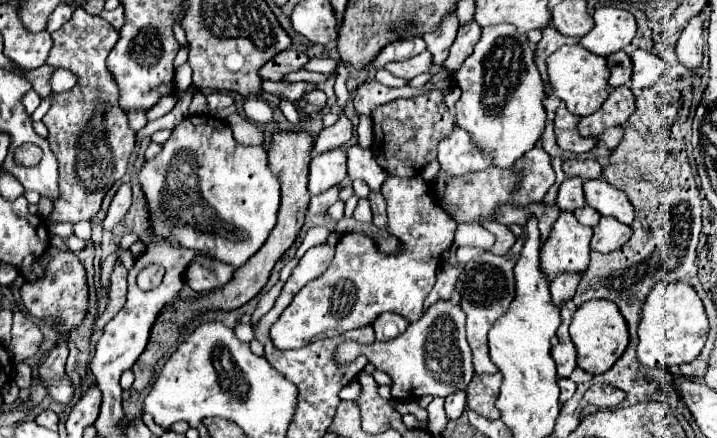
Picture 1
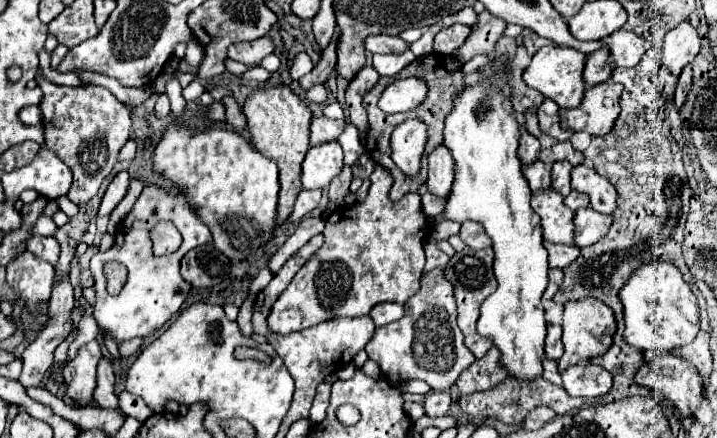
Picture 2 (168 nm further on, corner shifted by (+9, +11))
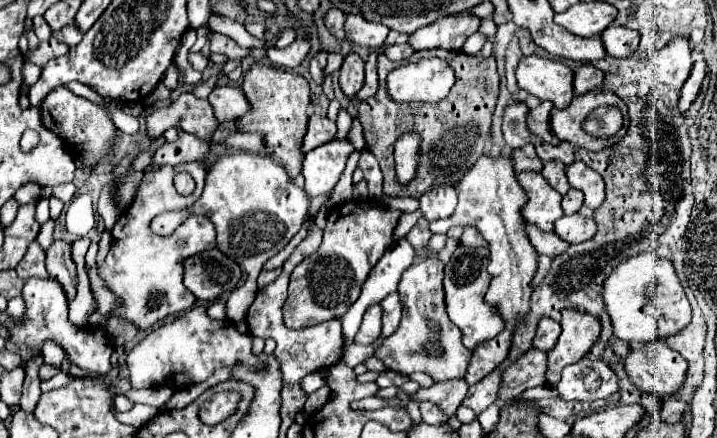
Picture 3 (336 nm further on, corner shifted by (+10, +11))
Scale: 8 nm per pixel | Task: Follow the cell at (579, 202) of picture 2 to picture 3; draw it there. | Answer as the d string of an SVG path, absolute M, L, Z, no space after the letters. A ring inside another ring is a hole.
M570 189L562 199L562 209L566 215L572 215L572 213L580 211L582 203L584 203L584 195L578 189Z

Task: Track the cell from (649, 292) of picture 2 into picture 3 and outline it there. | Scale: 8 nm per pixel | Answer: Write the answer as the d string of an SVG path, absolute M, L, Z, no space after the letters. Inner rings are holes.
M640 253L620 263L612 271L612 275L604 281L604 301L606 301L606 311L614 325L614 335L626 343L648 343L656 339L666 339L670 335L680 333L692 319L690 301L674 273L672 263L664 257L656 257L654 253Z

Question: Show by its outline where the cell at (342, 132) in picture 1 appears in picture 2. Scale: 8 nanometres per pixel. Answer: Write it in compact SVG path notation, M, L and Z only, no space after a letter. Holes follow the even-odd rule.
M315 117L311 121L311 145L321 145L321 143L329 143L335 141L341 131L345 127L345 121L335 121L335 119L327 119L327 117Z

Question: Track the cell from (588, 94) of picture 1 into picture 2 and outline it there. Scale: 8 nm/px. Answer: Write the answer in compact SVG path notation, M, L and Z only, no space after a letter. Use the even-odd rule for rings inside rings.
M541 47L529 67L523 71L523 81L543 93L547 99L553 99L559 107L577 107L583 101L585 93L585 81L583 81L583 63L585 55L577 53L575 49L565 49L565 47Z

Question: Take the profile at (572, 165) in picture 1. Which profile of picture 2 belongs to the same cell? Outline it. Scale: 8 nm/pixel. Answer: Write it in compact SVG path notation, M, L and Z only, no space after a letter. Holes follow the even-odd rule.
M567 141L567 143L555 143L549 149L541 149L539 151L539 159L543 163L551 163L551 165L555 161L563 161L563 159L569 161L571 165L579 165L579 163L583 163L583 153L577 151L577 149L573 149L571 143Z

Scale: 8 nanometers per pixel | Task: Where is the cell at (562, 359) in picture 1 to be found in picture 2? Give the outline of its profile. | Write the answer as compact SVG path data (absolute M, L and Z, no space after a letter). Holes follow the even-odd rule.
M547 325L547 337L545 337L545 357L547 359L559 359L563 351L561 343L561 325Z

